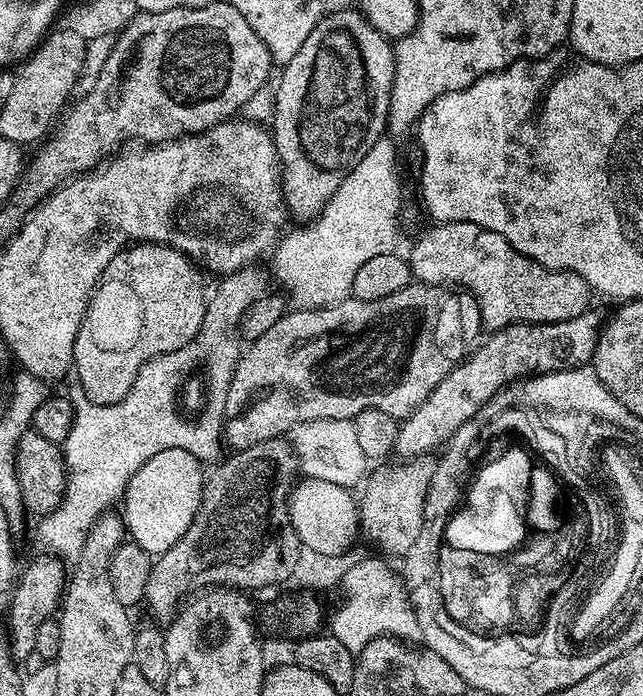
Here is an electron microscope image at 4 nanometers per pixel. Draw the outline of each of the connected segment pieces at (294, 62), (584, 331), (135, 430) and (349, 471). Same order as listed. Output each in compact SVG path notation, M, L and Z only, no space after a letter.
M355 7L344 8L341 12L329 11L323 15L314 26L314 30L310 31L310 36L306 38L299 47L298 52L291 58L290 62L283 65L280 81L274 85L275 104L270 119L270 131L272 141L276 147L277 161L282 165L280 170L280 191L284 194L284 206L288 209L288 215L296 222L311 222L315 220L316 215L320 213L326 206L326 202L334 194L334 190L338 190L338 186L342 186L342 178L346 178L349 168L358 166L358 162L362 162L362 154L366 154L366 150L370 150L370 146L374 146L374 142L378 142L378 138L385 135L388 127L388 106L390 104L390 90L392 89L392 79L394 78L394 66L396 65L396 54L394 51L393 41L384 36L378 30L374 30L374 26L370 26L368 19L360 13Z
M589 310L578 318L566 318L566 322L511 324L495 329L484 345L481 343L471 355L461 360L446 378L442 378L442 382L438 382L438 386L434 386L432 393L416 410L400 420L395 455L407 462L423 457L431 448L447 445L458 426L472 418L495 392L531 377L528 376L531 372L560 372L563 368L576 370L587 365L602 327L602 320L594 312Z
M201 332L196 338L190 341L186 346L178 350L170 350L166 354L158 354L150 358L140 367L134 382L130 386L130 394L122 398L122 402L117 404L92 404L90 398L81 390L80 387L73 387L70 392L72 402L72 425L70 434L64 439L62 451L64 454L64 471L66 479L64 481L64 497L60 504L50 514L39 517L40 540L45 544L47 551L51 555L64 562L75 562L78 554L82 554L82 546L86 546L86 538L98 522L98 518L104 515L113 507L112 503L119 501L124 495L124 488L128 485L128 479L158 450L190 450L194 458L201 462L217 461L221 455L223 437L223 399L213 397L211 402L203 405L200 417L193 424L187 424L182 417L176 413L176 398L178 402L178 393L182 385L193 375L192 372L198 367L202 369L202 380L205 385L212 381L212 340L204 340Z
M351 420L298 422L290 429L290 443L305 477L325 479L351 489L352 484L359 485L369 471L370 462L366 454L362 454Z

